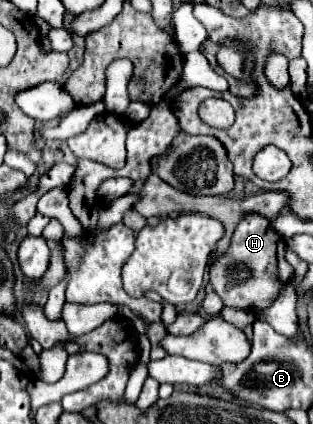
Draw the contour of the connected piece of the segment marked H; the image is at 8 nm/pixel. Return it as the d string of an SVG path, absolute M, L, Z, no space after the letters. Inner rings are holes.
M245 214L241 222L237 224L231 244L213 260L209 266L209 282L213 290L221 296L223 304L227 308L237 308L237 310L247 310L247 312L263 312L269 308L275 298L279 296L281 288L293 278L293 266L285 260L285 240L273 230L271 220L261 216L261 214ZM243 262L245 266L251 268L251 278L241 282L235 288L227 288L227 266Z

